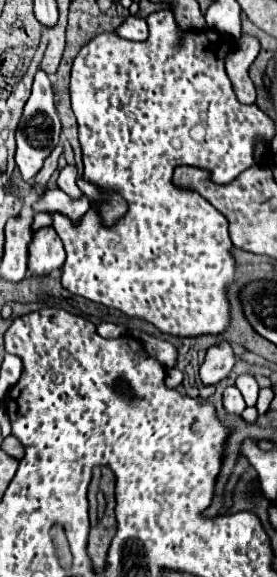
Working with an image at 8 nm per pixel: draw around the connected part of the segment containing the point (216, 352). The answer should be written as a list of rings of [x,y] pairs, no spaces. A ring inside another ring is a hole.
[[[217,343],[207,349],[207,357],[201,365],[201,379],[205,385],[215,385],[225,379],[235,365],[235,357],[229,343]]]

